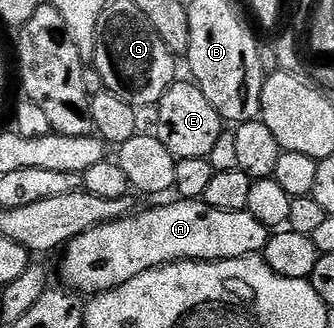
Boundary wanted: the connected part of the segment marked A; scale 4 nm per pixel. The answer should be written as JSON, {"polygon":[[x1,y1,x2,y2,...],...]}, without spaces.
{"polygon":[[178,197,175,203,162,203,159,207,140,211,124,219,101,223,67,243,64,248,66,257,62,261,62,275,67,280,63,280,79,292,101,293,124,285,153,267,162,267,166,263,183,259,242,259,245,255,258,255,265,252,266,243,272,234,271,228,260,222,249,209,233,211,213,207,202,197]]}

